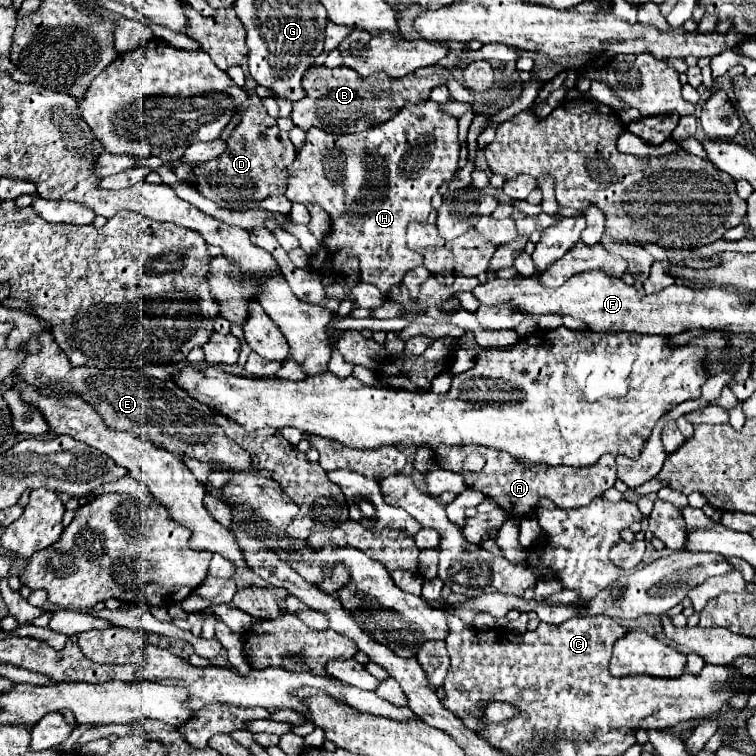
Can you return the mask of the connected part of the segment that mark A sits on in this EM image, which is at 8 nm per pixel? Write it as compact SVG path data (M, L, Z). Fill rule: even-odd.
M439 445L439 447L435 447L435 461L439 463L439 467L463 475L467 487L473 487L473 489L481 491L485 497L491 497L511 519L535 517L535 509L537 509L537 503L541 497L551 499L561 509L583 507L587 503L591 503L595 497L601 497L617 481L615 457L613 455L603 455L595 465L583 467L583 469L551 467L545 463L539 463L535 467L523 467L523 463L517 461L513 455L507 455L507 453L497 451L497 449L489 449L489 447L481 447L481 445L459 445L459 447ZM471 451L479 451L487 457L487 465L479 473L463 471L463 459Z

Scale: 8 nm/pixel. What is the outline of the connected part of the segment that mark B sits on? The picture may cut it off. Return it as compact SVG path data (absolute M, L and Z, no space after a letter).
M325 65L311 67L311 71L303 75L303 87L307 95L299 103L293 103L291 119L295 127L303 131L319 127L327 133L337 135L359 133L389 121L389 117L393 117L407 103L427 101L429 93L445 83L447 83L445 75L429 75L429 77L405 75L403 79L389 79L389 75L385 73L361 77L357 75L357 71L351 71L349 67L335 67L335 69L329 69Z

